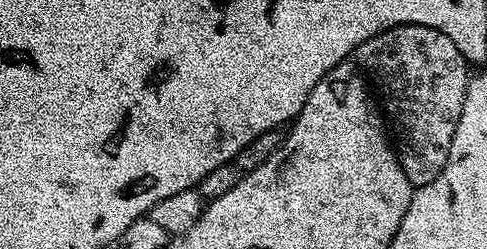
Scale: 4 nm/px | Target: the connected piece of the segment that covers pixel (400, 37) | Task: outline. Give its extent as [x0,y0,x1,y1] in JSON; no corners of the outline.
[353,25,469,187]

